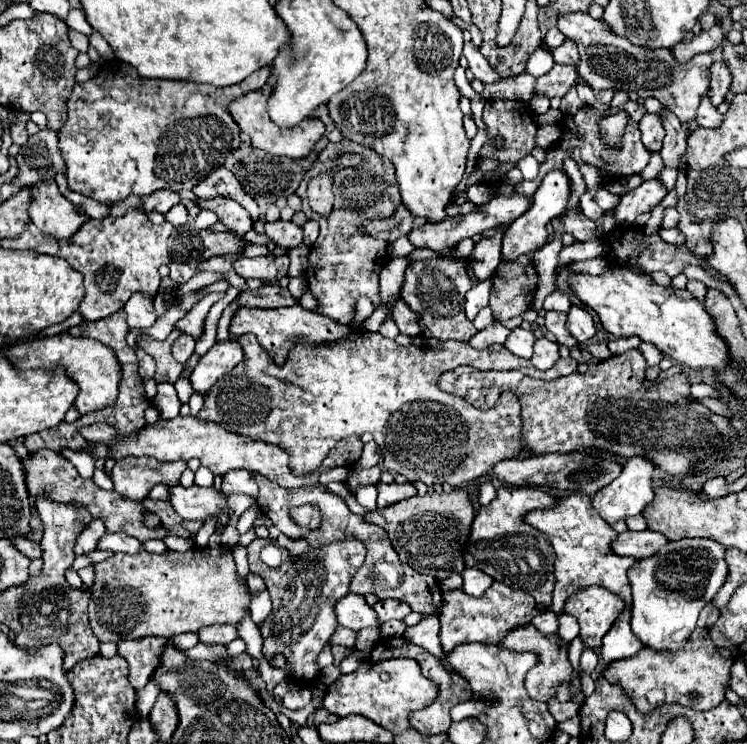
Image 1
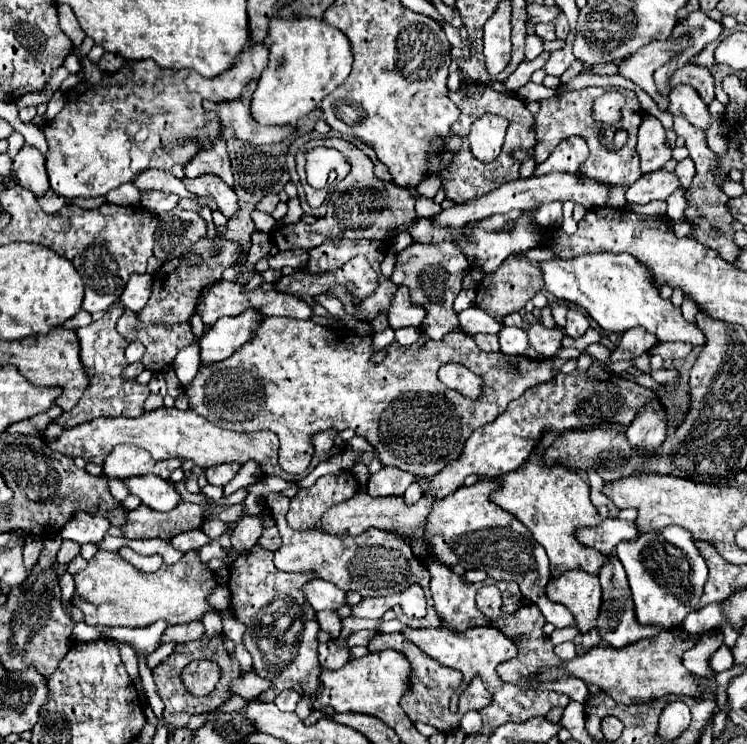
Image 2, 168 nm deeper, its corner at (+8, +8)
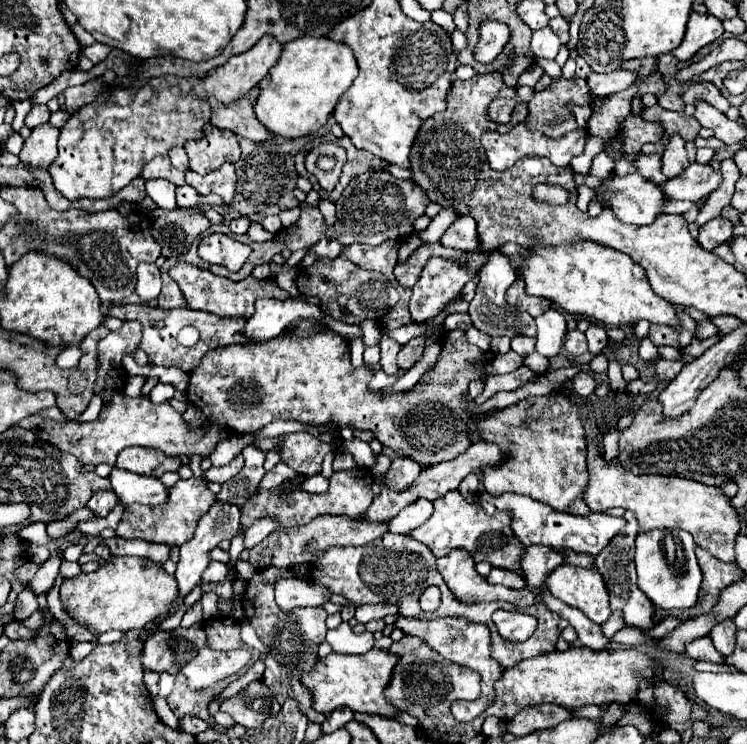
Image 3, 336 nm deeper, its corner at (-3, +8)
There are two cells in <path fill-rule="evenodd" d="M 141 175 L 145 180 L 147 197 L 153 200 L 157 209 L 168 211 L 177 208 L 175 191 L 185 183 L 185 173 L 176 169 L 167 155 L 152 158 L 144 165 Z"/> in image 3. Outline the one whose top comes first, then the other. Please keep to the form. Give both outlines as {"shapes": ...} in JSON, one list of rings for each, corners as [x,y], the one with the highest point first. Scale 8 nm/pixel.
{"shapes":[[[[159,155],[152,158],[150,162],[144,165],[141,175],[144,180],[166,179],[175,184],[176,187],[180,187],[185,183],[184,171],[176,169],[175,166],[170,163],[167,155]]],[[[166,179],[145,180],[147,197],[153,200],[157,209],[168,211],[177,208],[176,189],[176,185]]]]}

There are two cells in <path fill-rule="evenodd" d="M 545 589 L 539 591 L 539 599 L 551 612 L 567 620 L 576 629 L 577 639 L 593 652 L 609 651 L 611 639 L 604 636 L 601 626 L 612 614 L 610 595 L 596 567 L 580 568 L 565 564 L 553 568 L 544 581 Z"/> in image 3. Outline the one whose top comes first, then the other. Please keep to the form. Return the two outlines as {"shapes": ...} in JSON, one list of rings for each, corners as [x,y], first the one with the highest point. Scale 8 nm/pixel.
{"shapes":[[[[557,566],[547,575],[544,584],[552,596],[568,606],[578,608],[594,624],[603,626],[612,614],[610,595],[595,566]]],[[[548,589],[539,591],[538,601],[543,602],[551,612],[560,616],[560,619],[567,620],[576,629],[577,639],[585,648],[589,648],[593,652],[609,651],[608,644],[611,639],[604,636],[601,626],[594,624],[578,608],[568,606],[562,600],[555,598]]]]}

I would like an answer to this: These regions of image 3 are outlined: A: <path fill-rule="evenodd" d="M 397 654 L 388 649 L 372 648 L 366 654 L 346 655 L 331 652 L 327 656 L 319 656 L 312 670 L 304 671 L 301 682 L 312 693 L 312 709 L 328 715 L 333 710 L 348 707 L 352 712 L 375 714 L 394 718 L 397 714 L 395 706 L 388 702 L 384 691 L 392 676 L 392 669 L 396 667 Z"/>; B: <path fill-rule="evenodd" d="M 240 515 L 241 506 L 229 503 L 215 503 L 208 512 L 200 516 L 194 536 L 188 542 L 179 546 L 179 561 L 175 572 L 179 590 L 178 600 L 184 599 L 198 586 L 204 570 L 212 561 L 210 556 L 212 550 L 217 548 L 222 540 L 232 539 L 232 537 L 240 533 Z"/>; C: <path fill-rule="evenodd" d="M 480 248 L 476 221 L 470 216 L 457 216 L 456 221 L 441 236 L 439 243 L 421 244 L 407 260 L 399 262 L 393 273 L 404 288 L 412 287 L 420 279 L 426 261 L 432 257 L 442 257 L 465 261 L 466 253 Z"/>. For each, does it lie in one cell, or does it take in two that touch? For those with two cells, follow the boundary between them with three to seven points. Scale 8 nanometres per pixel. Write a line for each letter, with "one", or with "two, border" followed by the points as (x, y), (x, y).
A: one
B: one
C: two, border (439, 243), (453, 247), (467, 252)

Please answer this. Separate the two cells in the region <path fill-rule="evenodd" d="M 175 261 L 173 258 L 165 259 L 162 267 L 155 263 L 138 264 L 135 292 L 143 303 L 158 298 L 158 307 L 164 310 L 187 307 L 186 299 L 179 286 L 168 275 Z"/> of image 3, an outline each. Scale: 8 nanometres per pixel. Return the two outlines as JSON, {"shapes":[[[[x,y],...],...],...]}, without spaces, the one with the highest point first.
{"shapes":[[[[173,258],[165,259],[164,265],[159,267],[161,272],[161,292],[158,296],[158,307],[164,310],[187,307],[186,299],[179,286],[168,275],[175,261]]],[[[142,262],[137,266],[135,292],[143,303],[156,300],[161,292],[161,272],[155,263]]]]}

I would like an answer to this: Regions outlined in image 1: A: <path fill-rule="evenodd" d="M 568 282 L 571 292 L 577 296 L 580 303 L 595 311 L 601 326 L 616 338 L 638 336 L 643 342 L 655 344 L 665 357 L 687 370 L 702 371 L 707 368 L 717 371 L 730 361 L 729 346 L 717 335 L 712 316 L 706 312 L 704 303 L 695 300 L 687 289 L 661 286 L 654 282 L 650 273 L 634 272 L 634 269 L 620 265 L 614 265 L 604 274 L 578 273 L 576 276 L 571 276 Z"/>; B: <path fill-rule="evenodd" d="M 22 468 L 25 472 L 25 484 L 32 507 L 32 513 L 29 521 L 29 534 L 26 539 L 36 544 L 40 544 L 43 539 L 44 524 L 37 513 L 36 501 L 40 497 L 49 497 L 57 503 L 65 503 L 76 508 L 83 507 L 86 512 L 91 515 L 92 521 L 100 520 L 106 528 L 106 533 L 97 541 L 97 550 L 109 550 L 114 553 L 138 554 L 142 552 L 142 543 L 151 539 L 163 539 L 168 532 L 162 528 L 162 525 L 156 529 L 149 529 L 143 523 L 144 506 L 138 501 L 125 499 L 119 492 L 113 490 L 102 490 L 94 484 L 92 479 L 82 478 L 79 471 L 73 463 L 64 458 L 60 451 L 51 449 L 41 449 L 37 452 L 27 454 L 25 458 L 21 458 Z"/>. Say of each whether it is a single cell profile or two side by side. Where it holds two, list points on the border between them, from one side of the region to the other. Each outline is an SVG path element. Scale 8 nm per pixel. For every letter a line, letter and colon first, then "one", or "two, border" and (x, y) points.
A: one
B: two, border (106, 532), (121, 531), (142, 542)

